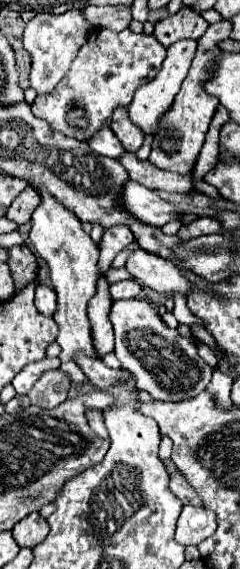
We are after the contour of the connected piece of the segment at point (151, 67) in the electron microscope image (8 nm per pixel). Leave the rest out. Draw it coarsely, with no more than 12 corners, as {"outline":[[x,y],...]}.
{"outline":[[97,29],[33,115],[87,141],[155,79],[155,35]]}

